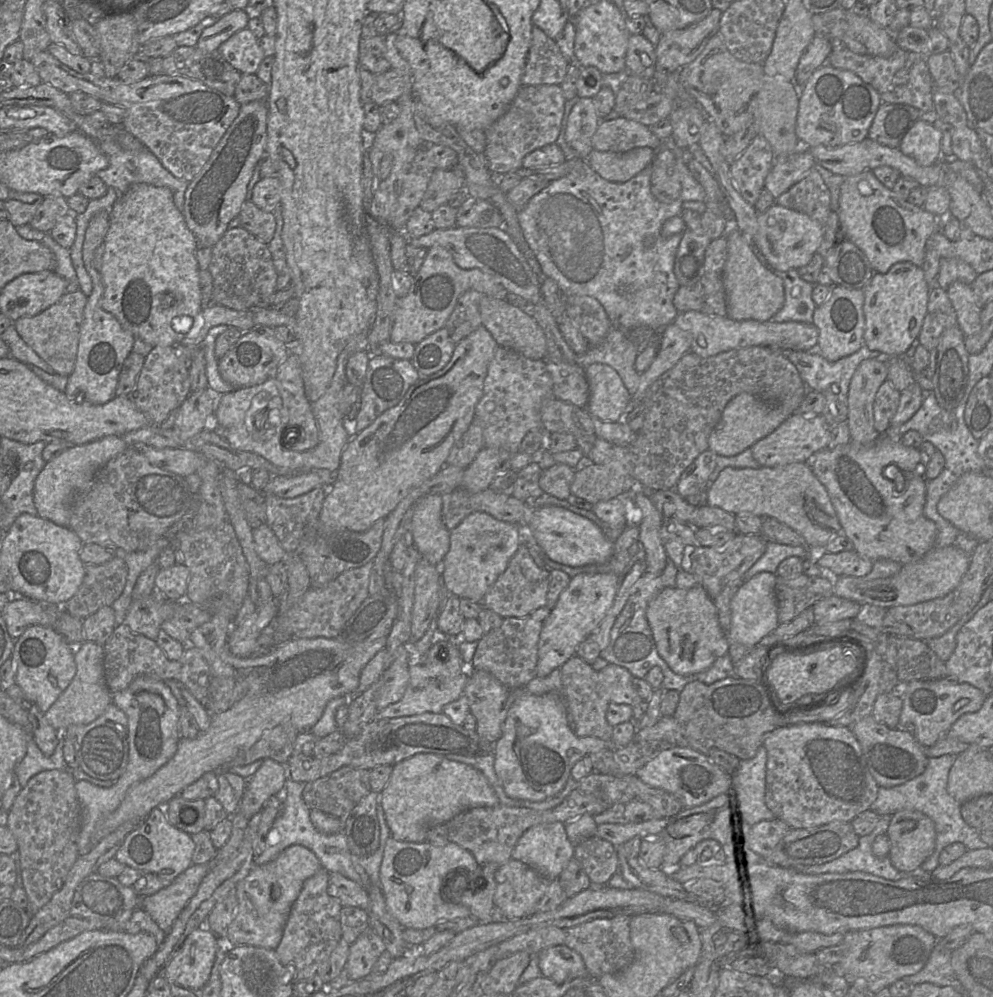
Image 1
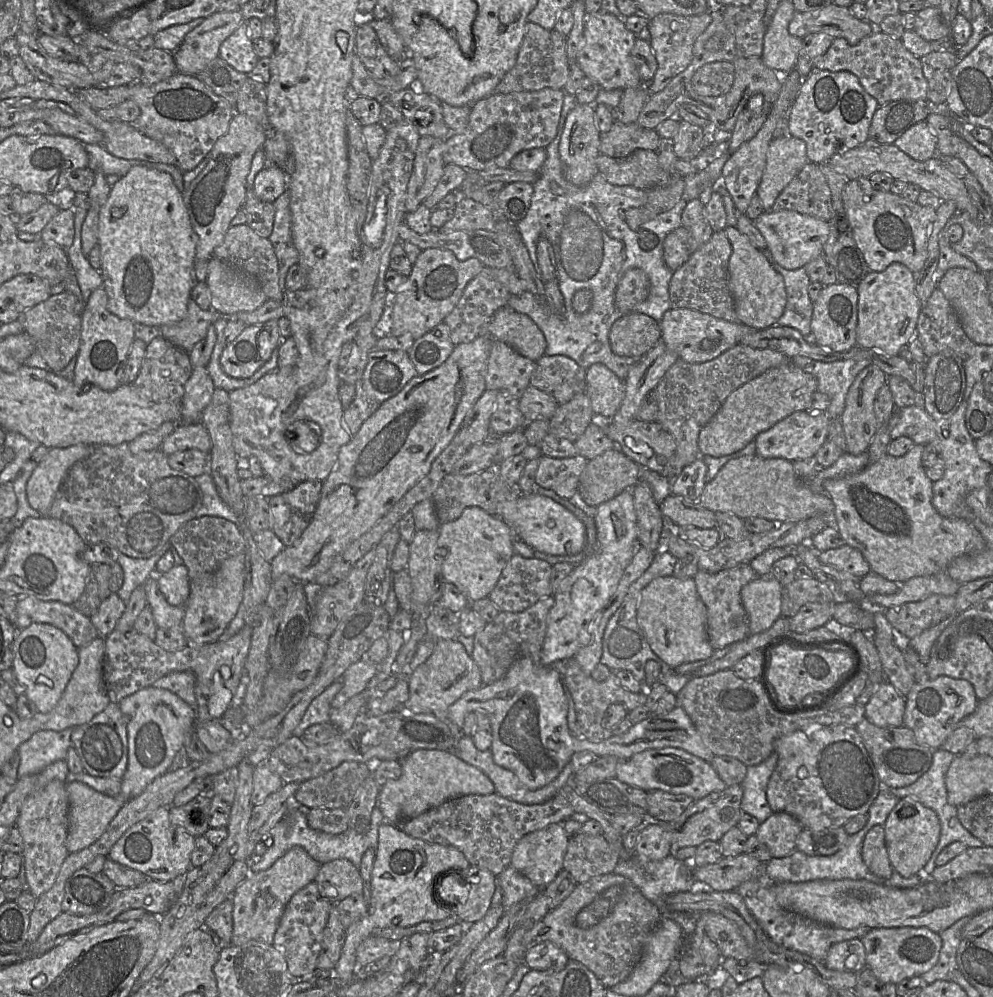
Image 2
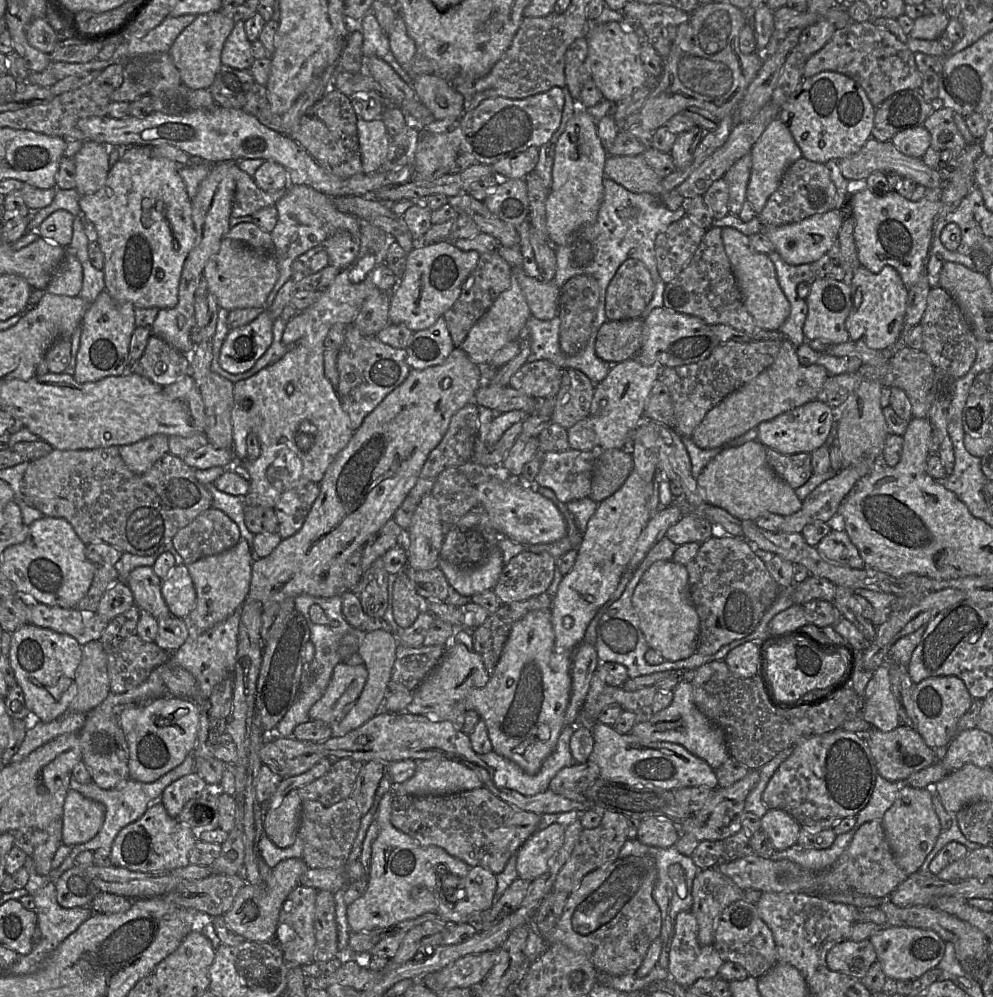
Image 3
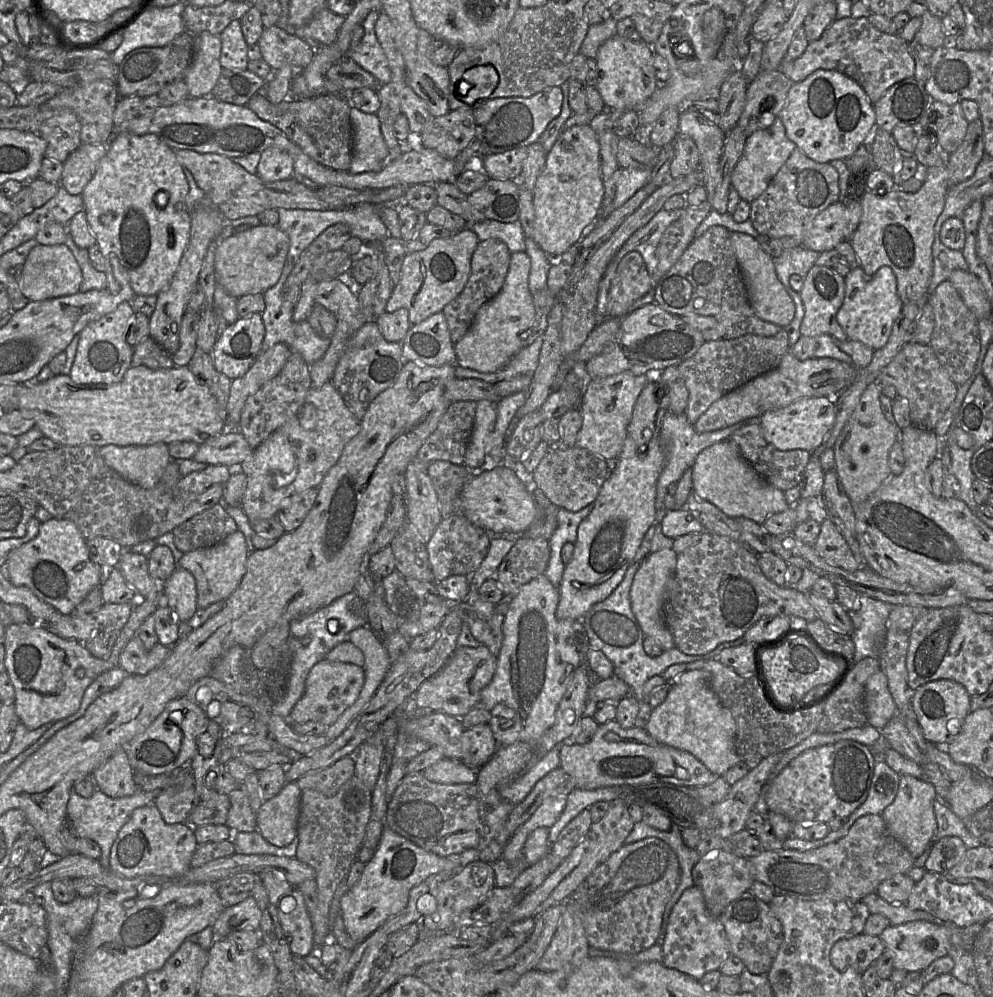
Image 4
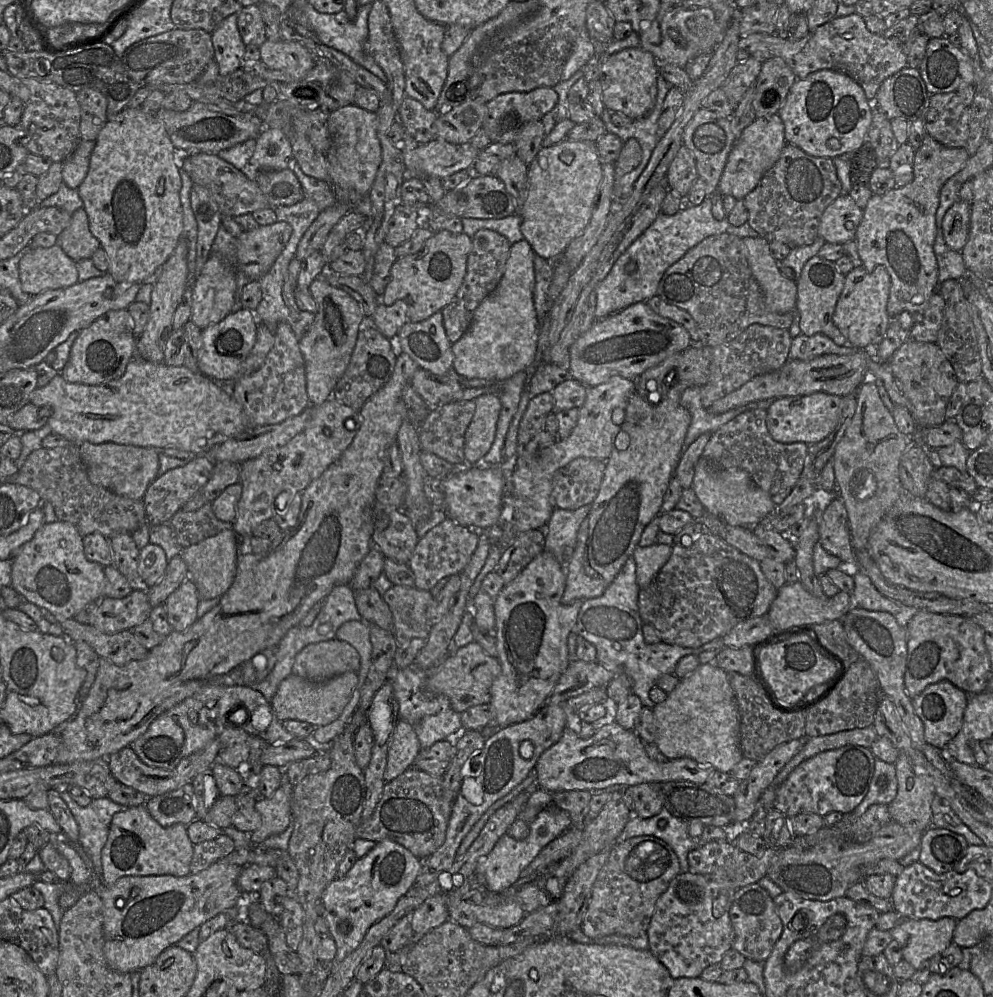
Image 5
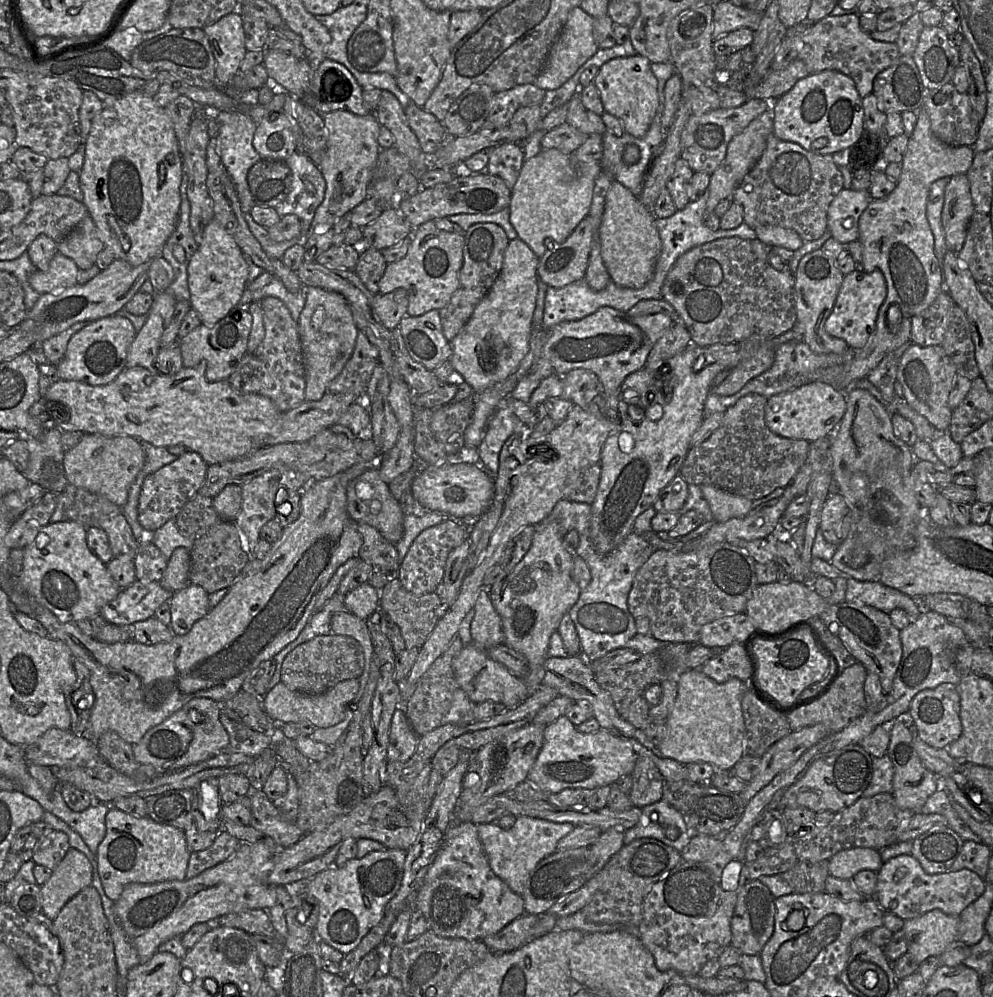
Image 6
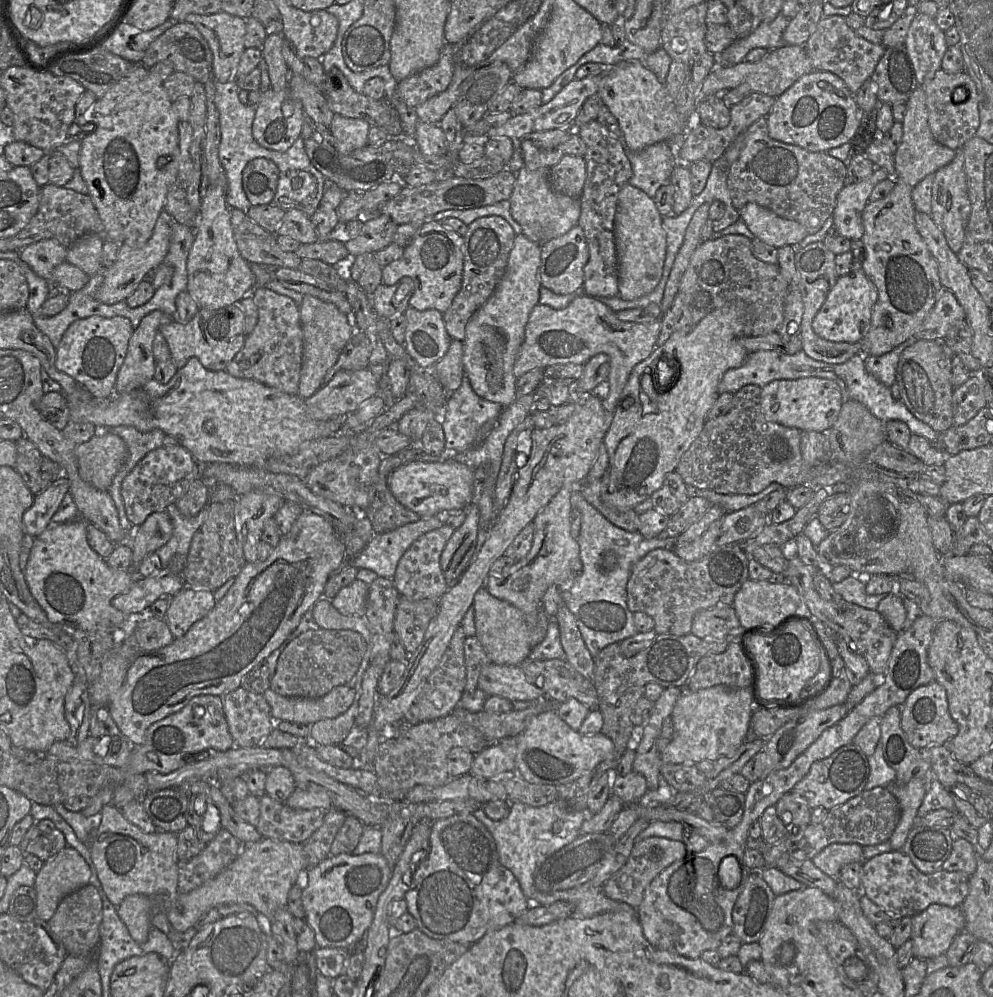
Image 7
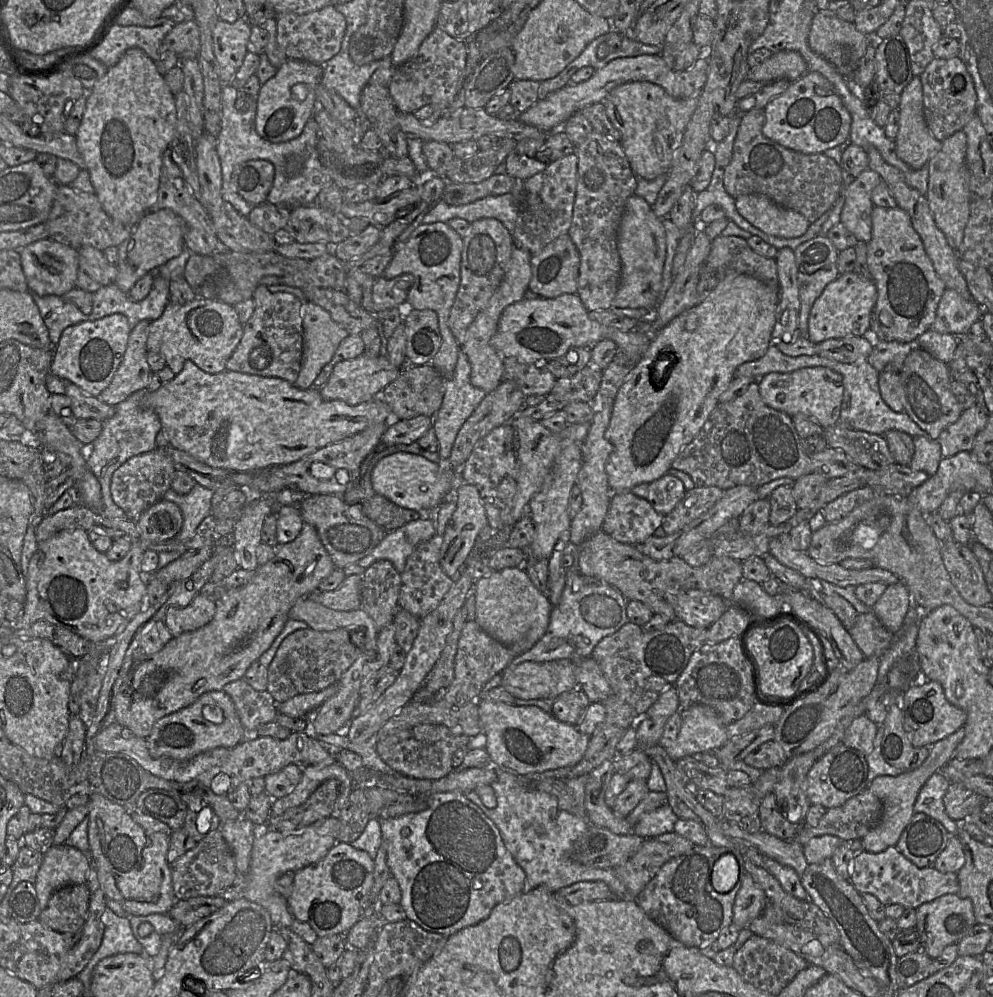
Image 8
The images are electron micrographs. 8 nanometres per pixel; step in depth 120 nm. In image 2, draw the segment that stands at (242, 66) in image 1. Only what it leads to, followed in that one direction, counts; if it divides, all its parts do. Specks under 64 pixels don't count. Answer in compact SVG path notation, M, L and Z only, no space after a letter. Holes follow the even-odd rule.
M247 20L227 37L220 46L219 56L236 71L250 73L260 59L253 49L253 41L248 36Z

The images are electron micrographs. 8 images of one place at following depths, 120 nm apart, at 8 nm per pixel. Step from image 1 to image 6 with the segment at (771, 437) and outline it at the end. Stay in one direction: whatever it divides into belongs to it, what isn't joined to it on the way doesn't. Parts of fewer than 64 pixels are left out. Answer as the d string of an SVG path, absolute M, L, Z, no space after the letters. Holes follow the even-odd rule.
M813 381L800 387L769 397L765 405L765 423L770 431L784 438L814 442L832 433L846 410L843 391L831 385Z

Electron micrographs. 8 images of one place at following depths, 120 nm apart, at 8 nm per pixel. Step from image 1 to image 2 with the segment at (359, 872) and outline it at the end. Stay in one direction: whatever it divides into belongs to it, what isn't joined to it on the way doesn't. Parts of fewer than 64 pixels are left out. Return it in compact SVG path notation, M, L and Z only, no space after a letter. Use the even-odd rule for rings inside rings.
M294 797L286 801L288 813L279 821L268 834L265 834L262 841L268 847L260 858L251 857L248 859L250 874L256 874L270 868L280 857L294 846L301 846L313 859L320 864L333 860L347 859L357 868L360 867L363 854L369 848L376 850L378 846L378 829L384 823L384 816L380 808L375 807L371 815L370 829L365 834L360 834L353 829L344 833L333 835L322 831L314 830L308 825L307 817L300 811L301 803Z

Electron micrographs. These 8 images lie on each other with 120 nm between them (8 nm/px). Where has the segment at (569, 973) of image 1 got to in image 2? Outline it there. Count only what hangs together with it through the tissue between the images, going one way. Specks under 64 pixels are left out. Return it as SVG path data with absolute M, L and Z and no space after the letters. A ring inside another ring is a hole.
M550 941L541 942L525 953L525 963L534 970L560 971L569 960L566 952Z

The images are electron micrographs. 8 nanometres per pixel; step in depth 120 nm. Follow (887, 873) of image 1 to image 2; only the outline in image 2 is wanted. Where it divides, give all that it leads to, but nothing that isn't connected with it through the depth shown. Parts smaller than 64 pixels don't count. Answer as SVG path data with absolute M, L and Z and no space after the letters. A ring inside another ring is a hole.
M862 828L859 832L849 835L844 846L835 854L830 856L810 856L798 850L783 858L773 858L763 866L763 873L773 883L799 883L813 880L867 880L875 884L885 884L896 888L912 888L925 879L925 875L917 874L909 878L902 877L893 870L890 878L883 879L873 874L865 865L861 855L864 838L870 828Z

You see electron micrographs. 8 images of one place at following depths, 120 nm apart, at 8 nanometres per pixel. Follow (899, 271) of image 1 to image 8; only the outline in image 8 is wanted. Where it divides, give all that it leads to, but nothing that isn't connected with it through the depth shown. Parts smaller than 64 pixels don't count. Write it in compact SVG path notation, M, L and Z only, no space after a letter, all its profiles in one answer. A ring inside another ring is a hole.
M857 273L839 275L829 283L812 306L808 321L808 339L819 344L828 339L847 337L869 337L869 328L878 292L873 280L868 280Z

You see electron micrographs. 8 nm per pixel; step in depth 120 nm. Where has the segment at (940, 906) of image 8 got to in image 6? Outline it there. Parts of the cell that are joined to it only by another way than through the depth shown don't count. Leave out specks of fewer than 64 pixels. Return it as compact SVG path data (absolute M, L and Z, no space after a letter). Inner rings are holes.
M935 909L905 920L901 930L906 938L907 952L920 964L928 957L939 957L956 939L957 927L958 916Z

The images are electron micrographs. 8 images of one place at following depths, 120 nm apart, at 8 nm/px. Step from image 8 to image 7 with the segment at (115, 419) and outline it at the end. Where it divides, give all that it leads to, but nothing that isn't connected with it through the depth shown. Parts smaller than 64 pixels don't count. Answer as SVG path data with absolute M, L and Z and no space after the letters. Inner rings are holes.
M116 426L100 431L107 431L119 436L127 446L127 457L117 474L114 476L111 486L108 489L108 493L117 509L121 527L128 532L128 541L126 542L129 542L131 546L131 538L136 527L132 525L126 516L121 496L121 485L123 479L146 454L163 446L165 434L160 429L141 432L131 426Z

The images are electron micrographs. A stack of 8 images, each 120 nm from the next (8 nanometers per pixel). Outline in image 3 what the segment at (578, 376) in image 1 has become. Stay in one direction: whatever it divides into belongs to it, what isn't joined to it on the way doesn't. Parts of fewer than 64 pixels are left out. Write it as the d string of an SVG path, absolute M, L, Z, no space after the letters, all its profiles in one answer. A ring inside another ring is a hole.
M548 360L526 361L511 377L509 387L543 400L557 395L562 374L563 370Z

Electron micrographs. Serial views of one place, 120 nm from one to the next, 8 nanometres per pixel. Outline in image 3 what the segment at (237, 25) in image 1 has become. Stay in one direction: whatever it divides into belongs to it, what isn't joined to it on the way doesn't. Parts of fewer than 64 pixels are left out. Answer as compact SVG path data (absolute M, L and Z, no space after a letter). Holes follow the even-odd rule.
M220 12L197 15L175 39L168 51L179 71L182 84L196 89L208 89L213 83L221 64L221 51L225 40L231 33L235 22Z

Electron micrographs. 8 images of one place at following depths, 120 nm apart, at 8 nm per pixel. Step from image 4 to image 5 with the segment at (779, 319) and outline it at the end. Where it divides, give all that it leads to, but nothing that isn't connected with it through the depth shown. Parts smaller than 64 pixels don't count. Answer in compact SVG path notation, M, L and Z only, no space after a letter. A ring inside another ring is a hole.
M761 237L741 239L749 267L763 292L767 309L778 314L794 311L796 283L781 275L778 261L770 253L769 242Z

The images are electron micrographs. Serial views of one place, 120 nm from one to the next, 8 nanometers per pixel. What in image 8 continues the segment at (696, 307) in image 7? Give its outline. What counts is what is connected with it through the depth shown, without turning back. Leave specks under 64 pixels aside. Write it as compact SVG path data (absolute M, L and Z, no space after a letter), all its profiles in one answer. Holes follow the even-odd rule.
M718 236L711 242L710 253L699 273L697 285L699 302L704 301L728 276L737 276L740 274L756 278L768 285L771 289L779 289L780 287L775 259L766 258L757 254L750 248L747 240L741 237Z

